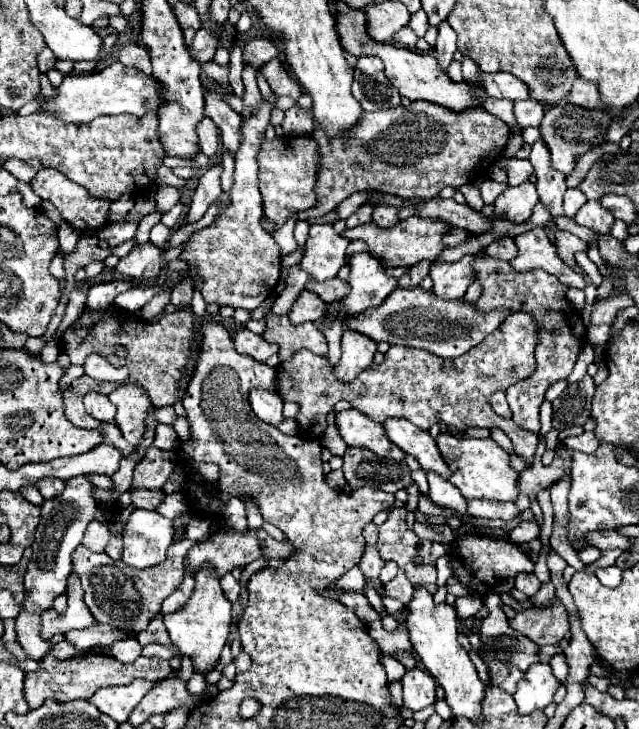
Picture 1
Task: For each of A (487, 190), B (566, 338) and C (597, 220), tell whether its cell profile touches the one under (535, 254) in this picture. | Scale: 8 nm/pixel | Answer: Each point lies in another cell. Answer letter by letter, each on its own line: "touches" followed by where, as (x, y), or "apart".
A: apart
B: touches (542, 269)
C: apart

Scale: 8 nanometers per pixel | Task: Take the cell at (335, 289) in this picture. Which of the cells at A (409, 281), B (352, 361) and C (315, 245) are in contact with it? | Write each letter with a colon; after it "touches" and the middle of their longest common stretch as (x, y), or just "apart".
A: apart
B: apart
C: touches (324, 280)

